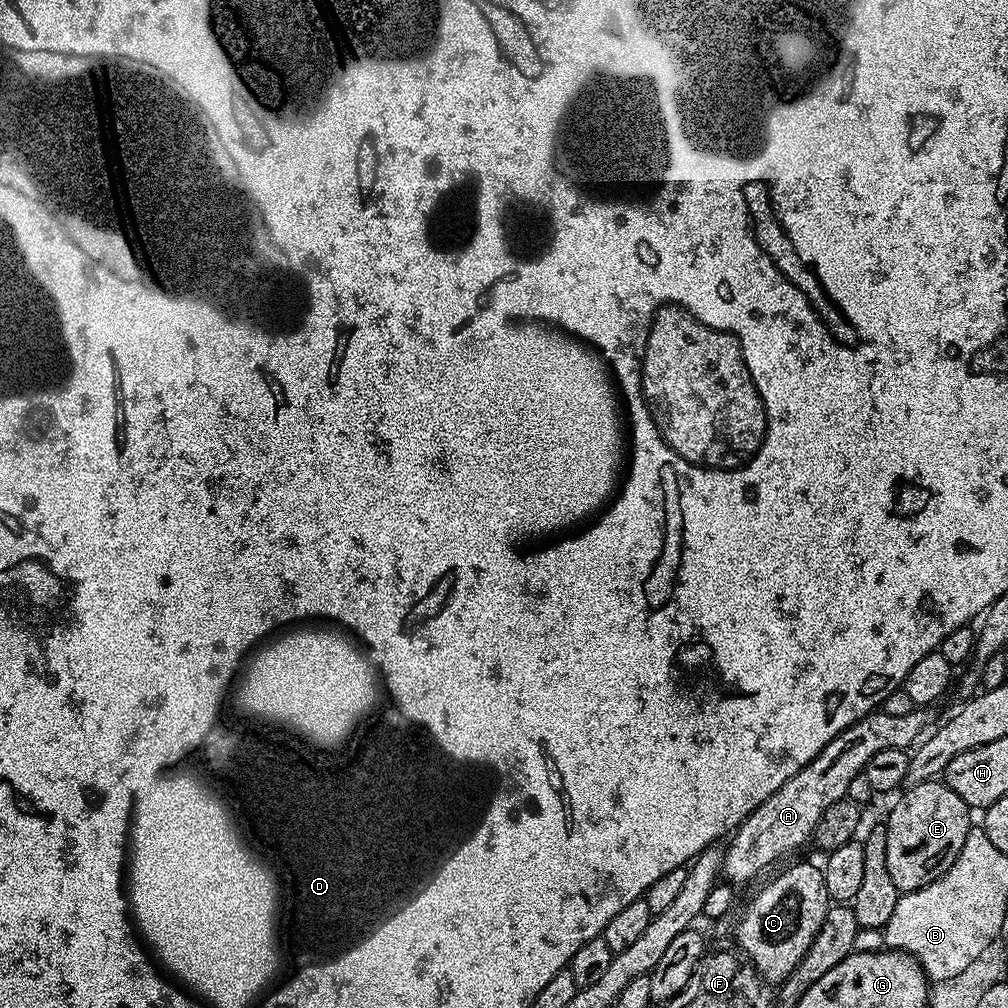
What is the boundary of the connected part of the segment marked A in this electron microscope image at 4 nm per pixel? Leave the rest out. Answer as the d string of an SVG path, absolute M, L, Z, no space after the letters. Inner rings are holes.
M877 710L869 712L867 716L838 733L805 768L798 770L798 774L794 774L790 782L770 794L770 798L766 798L766 802L762 802L762 806L753 810L739 828L731 833L727 841L728 848L723 849L723 875L733 885L739 886L754 879L759 872L766 871L787 852L809 843L812 840L812 831L818 826L818 818L822 818L826 806L834 806L834 802L847 797L850 778L861 775L870 758L878 754L878 750L908 750L921 739L925 731L923 728L928 724L928 716L924 712L927 711L914 710L910 714L895 716Z

